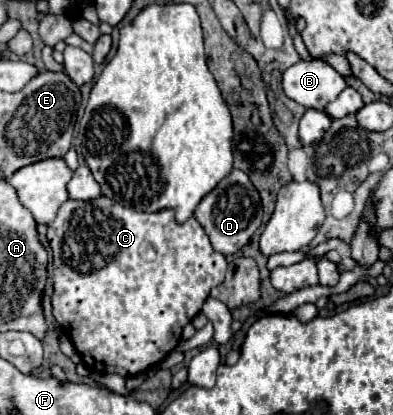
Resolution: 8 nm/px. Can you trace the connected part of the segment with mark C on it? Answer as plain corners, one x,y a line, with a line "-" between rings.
101,196
101,198
95,198
95,200
67,200
59,212
57,212
57,218
49,224
49,230
47,230
47,240
49,240
49,246
53,250
53,268
55,268
55,278
53,278
53,296
51,296
51,304
53,304
53,314
57,318
57,322
61,324
63,332
69,336
69,340
73,342
73,346
77,348
81,360
85,362
87,370
93,372
93,374
119,374
123,378
129,378
129,376
135,376
135,374
141,374
141,372
147,372
151,370
153,366
159,366
165,356
179,344
181,340
181,332
183,332
183,326
189,324
201,310
203,302
207,300
209,296
209,290
213,286
219,286
223,280
225,280
225,272
227,272
227,260
223,254
217,254
209,242
209,236
205,234
203,226
191,216
187,222
177,222
175,220
175,212
173,208
165,208
161,212
137,212
133,208
127,208
127,206
121,206
117,204
115,200
107,198
107,196

